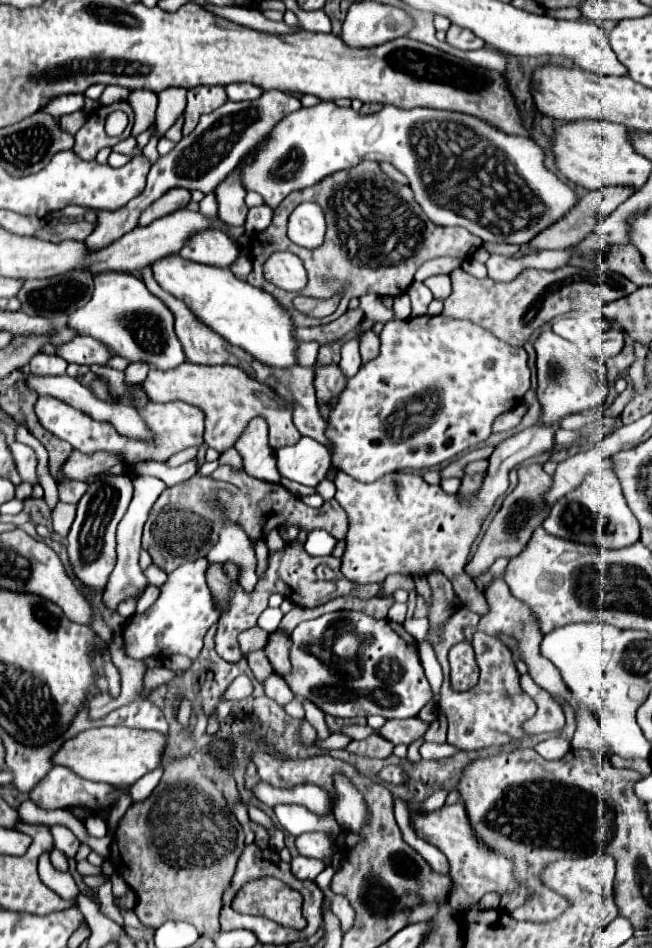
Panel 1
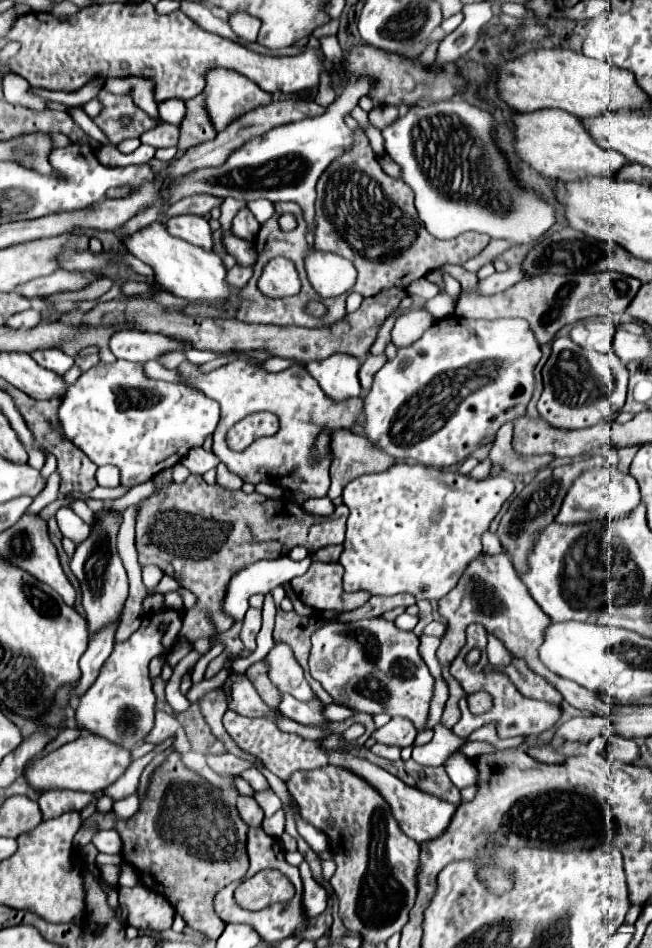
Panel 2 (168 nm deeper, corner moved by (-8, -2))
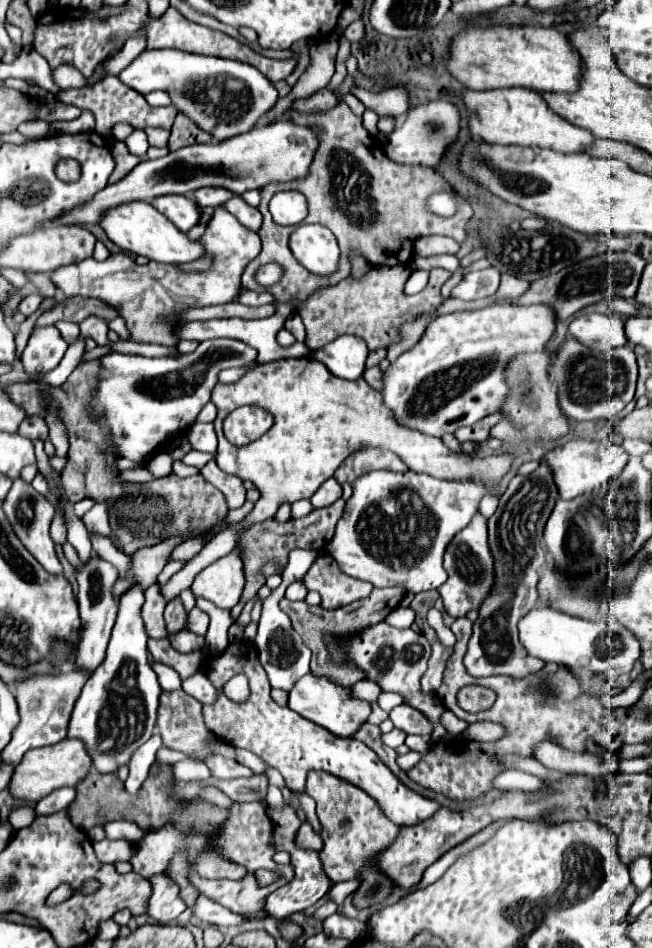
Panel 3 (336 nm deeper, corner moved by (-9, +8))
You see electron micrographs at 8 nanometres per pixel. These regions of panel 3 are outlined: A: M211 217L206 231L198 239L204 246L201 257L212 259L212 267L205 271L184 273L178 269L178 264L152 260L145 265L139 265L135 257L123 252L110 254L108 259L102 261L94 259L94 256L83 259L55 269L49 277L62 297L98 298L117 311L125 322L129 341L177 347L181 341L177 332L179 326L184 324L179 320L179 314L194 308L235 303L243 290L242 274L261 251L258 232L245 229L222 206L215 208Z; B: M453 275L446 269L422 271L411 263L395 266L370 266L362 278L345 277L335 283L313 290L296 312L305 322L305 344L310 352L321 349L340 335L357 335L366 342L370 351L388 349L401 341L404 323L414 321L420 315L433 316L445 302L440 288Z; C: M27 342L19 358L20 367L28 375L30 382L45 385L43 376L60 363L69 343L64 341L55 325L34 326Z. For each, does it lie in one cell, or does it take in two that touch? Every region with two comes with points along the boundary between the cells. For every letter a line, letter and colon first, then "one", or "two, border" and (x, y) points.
A: one
B: two, border (413, 267), (404, 283), (404, 291), (409, 295), (419, 292), (427, 284), (429, 272)
C: one

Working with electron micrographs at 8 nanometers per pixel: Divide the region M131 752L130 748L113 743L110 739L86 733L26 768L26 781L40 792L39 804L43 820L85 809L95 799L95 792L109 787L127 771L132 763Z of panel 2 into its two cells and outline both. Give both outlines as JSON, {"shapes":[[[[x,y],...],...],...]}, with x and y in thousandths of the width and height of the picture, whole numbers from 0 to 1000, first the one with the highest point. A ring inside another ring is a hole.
{"shapes":[[[[135,774],[80,792],[37,812],[43,826],[55,834],[69,832],[106,832],[130,835],[155,835],[176,826],[202,805],[201,790],[173,784],[161,777]]],[[[69,832],[61,834],[61,853],[66,865],[90,862],[95,858],[123,857],[146,843],[146,836],[106,832]]]]}

